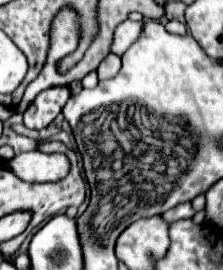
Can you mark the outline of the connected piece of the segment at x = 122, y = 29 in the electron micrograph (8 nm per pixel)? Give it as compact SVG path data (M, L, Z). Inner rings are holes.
M123 21L117 29L115 29L115 41L113 41L113 53L123 55L141 35L143 31L143 21Z

